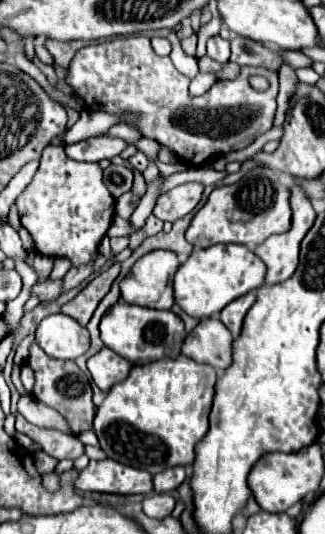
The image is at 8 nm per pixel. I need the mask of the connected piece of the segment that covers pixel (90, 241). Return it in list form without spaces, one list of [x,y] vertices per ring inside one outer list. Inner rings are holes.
[[[48,146],[42,152],[38,172],[18,196],[16,206],[20,222],[30,232],[38,254],[68,258],[72,266],[82,266],[96,258],[100,240],[112,224],[116,198],[104,186],[98,164],[68,160],[64,146]]]

